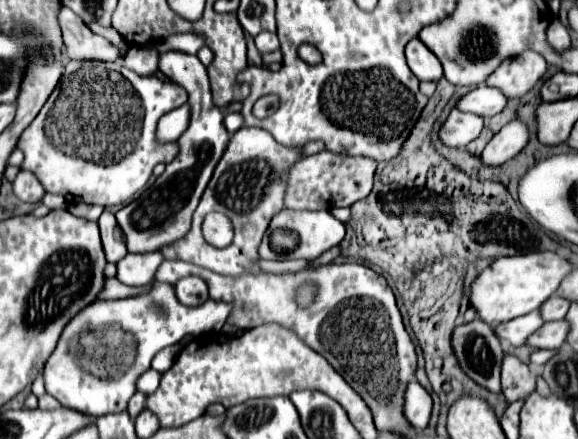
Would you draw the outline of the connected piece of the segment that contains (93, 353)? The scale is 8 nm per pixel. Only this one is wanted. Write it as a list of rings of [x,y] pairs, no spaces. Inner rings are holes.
[[[156,280],[144,294],[92,302],[68,322],[56,350],[50,354],[44,366],[46,392],[62,406],[94,418],[124,412],[130,396],[136,392],[136,378],[150,368],[156,352],[178,344],[186,334],[220,332],[230,312],[232,304],[220,300],[208,300],[202,306],[188,308],[178,302],[172,284]]]

